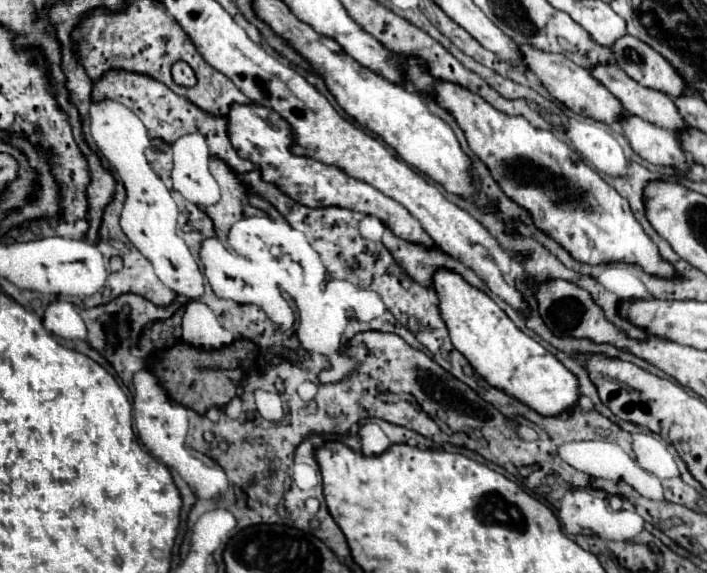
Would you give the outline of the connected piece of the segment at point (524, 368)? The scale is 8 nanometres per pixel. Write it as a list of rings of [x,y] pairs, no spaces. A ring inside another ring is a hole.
[[[451,269],[435,271],[433,291],[439,297],[439,313],[455,349],[467,357],[491,387],[505,391],[541,415],[561,415],[573,409],[579,397],[577,377],[547,349],[525,335],[489,295],[467,285],[467,281],[463,281],[459,273],[451,273]]]

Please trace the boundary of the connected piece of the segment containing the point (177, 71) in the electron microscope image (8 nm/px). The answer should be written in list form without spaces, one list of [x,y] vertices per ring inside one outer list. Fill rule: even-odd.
[[[177,61],[177,63],[173,65],[173,79],[175,79],[175,83],[179,83],[179,85],[191,87],[191,85],[195,85],[195,71],[193,71],[185,61]]]

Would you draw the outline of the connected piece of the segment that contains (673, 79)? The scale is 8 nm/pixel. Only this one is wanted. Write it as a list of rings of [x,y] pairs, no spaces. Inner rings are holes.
[[[621,37],[613,45],[613,53],[617,65],[643,87],[663,91],[671,97],[681,97],[687,93],[687,85],[683,85],[683,77],[675,73],[675,67],[661,53],[655,53],[655,49],[637,37]]]

